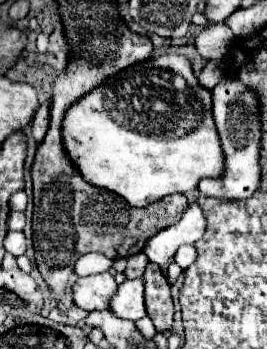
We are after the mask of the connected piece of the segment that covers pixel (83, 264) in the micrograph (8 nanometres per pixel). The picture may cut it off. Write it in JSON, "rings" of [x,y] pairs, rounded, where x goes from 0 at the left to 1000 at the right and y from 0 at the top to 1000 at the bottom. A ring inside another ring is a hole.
{"rings":[[[326,725],[311,736],[288,742],[281,754],[281,788],[288,794],[326,794],[341,782],[378,782],[378,777],[408,777],[423,759],[423,748],[378,725]]]}

